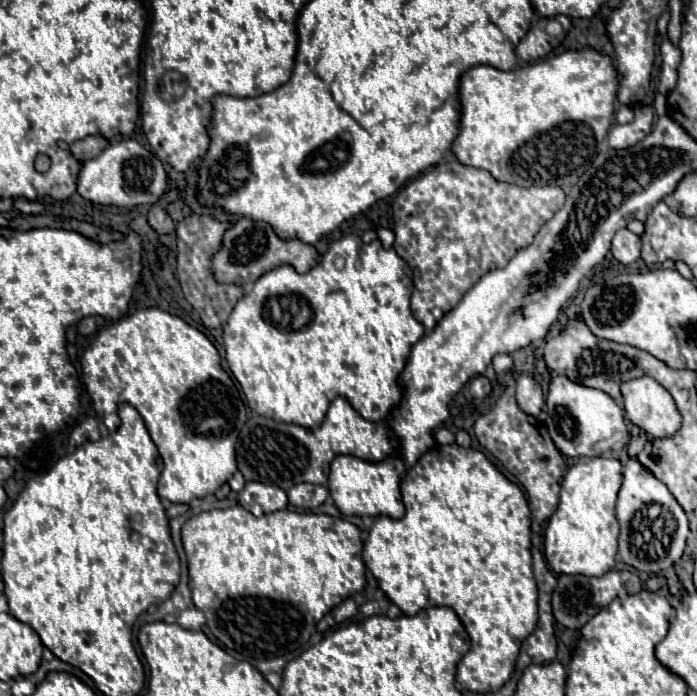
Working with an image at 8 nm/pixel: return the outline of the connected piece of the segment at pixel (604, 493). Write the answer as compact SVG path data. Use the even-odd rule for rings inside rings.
M591 458L587 464L575 464L563 478L559 506L551 516L545 530L545 560L555 574L583 574L583 576L603 576L615 566L619 524L615 520L617 492L623 482L623 466L615 458Z

